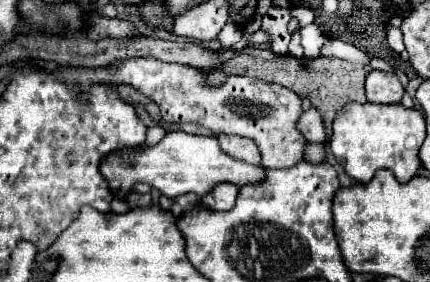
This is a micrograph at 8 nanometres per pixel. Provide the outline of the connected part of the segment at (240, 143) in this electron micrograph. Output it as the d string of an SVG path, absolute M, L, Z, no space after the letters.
M219 135L217 139L219 139L221 149L227 155L231 155L231 157L235 157L239 161L245 161L245 163L261 165L259 147L251 139L247 139L247 137L233 137L233 135Z

